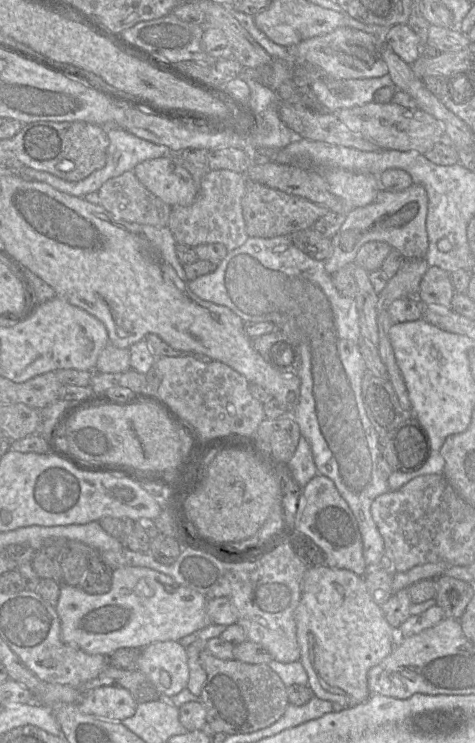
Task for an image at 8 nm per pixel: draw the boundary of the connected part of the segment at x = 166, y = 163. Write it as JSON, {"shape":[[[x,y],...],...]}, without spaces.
{"shape":[[[175,156],[146,160],[133,172],[145,188],[169,206],[189,206],[197,196],[197,185]]]}

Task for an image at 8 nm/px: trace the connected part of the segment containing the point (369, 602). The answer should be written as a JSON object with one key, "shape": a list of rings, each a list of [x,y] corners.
{"shape":[[[328,565],[308,566],[302,580],[302,595],[300,602],[295,610],[296,635],[300,648],[300,662],[308,676],[308,687],[311,688],[314,695],[321,699],[338,703],[348,708],[365,702],[370,697],[368,689],[367,676],[369,670],[378,665],[394,649],[393,644],[393,627],[388,623],[381,607],[371,598],[363,576],[359,576],[347,569],[331,568]]]}

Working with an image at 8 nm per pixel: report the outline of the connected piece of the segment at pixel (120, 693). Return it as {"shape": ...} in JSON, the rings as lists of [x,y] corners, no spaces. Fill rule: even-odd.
{"shape":[[[100,686],[78,701],[79,709],[106,720],[122,721],[135,714],[137,703],[120,686]]]}

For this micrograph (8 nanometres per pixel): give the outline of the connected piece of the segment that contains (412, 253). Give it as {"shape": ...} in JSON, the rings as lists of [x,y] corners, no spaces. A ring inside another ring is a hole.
{"shape":[[[412,184],[400,192],[380,190],[372,203],[354,208],[345,216],[340,229],[331,238],[331,253],[324,261],[326,272],[332,275],[341,268],[352,265],[359,249],[370,241],[388,243],[405,259],[424,259],[428,248],[425,228],[427,209],[428,197],[421,185]]]}

